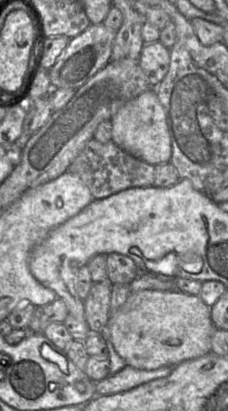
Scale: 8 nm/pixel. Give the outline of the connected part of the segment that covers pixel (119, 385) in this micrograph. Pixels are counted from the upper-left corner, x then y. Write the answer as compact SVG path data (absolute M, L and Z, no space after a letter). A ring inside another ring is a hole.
M126 365L123 369L96 382L97 395L110 395L128 391L143 383L168 376L175 366L164 366L154 370L141 370Z

